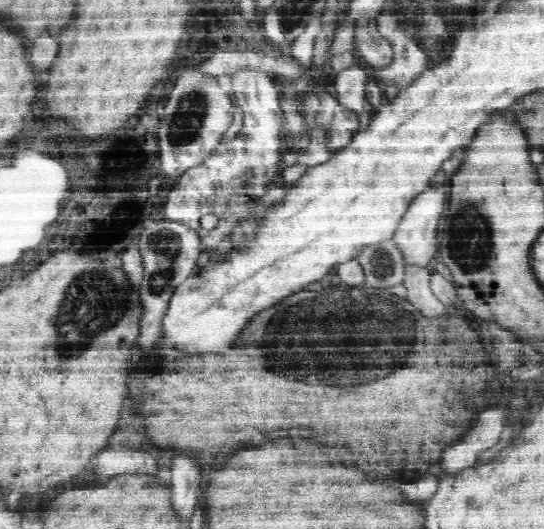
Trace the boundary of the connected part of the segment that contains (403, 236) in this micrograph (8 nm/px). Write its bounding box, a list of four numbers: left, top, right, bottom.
[393,186,447,267]

